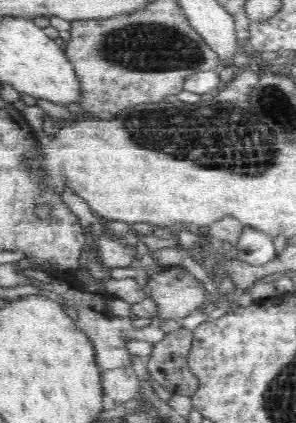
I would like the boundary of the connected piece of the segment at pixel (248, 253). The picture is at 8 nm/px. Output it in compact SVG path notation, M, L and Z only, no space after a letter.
M247 226L244 227L236 246L236 259L248 263L251 267L262 266L276 257L272 238Z

